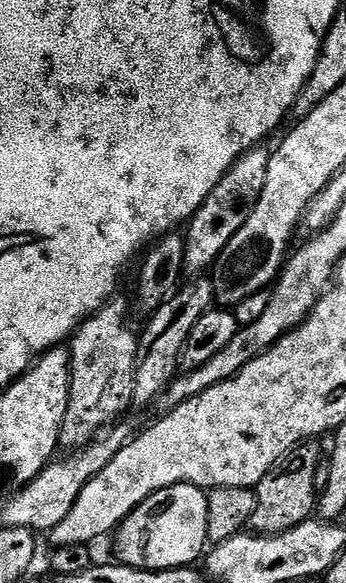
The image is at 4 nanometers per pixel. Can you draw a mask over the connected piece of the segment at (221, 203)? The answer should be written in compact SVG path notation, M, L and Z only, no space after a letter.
M258 145L238 157L235 165L227 169L223 181L219 181L219 185L215 185L215 189L207 193L207 201L203 201L203 205L199 205L193 218L188 220L183 231L185 236L183 265L186 276L204 276L223 253L227 241L231 241L231 237L235 237L235 233L243 229L243 221L247 221L251 209L255 209L255 201L259 201L259 193L263 193L263 185L267 185L267 165L270 154L268 146Z

